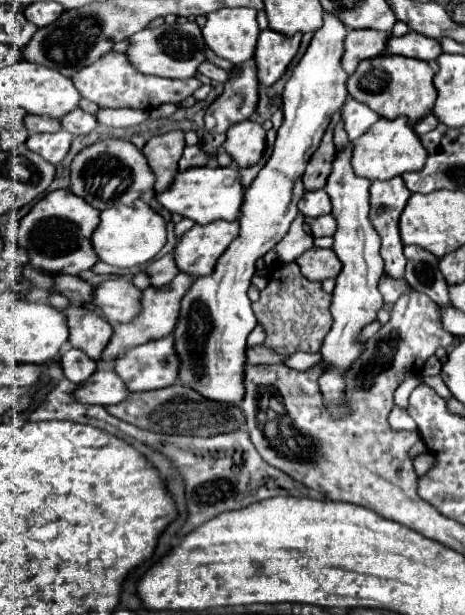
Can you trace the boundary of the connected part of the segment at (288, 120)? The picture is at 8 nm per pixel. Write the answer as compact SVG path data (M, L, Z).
M323 17L323 27L315 31L305 55L295 65L283 89L283 125L277 131L271 157L245 191L245 203L239 215L239 237L219 257L213 273L197 279L181 301L181 317L173 331L175 349L181 357L179 383L193 387L207 399L237 405L243 397L245 339L257 325L247 289L255 275L257 259L283 239L299 213L297 203L305 193L301 175L313 151L319 147L331 115L339 111L347 99L347 75L341 69L345 35L347 27L337 17Z

